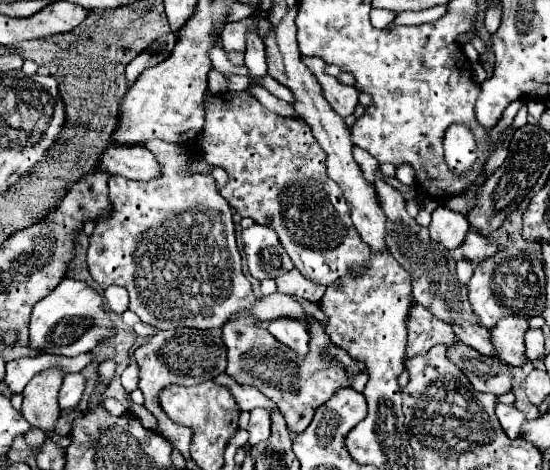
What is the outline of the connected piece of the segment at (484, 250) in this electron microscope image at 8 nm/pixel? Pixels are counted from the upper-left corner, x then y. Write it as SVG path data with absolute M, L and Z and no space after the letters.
M470 229L466 235L466 241L462 243L462 255L470 261L482 261L486 257L492 257L500 249L500 243L490 241L488 237L482 237L478 231Z

